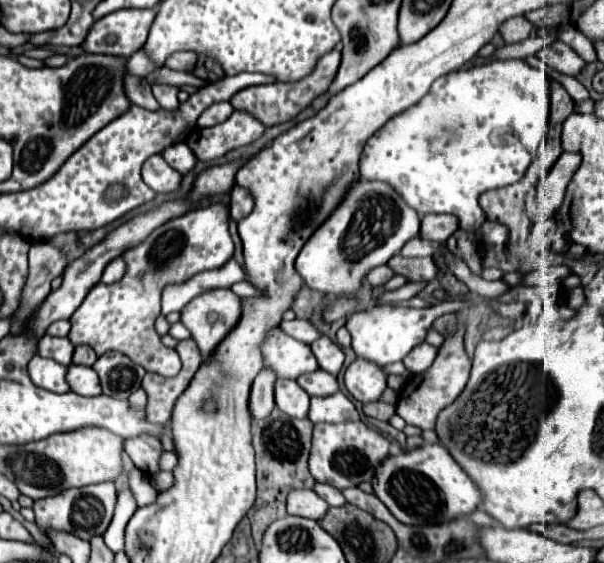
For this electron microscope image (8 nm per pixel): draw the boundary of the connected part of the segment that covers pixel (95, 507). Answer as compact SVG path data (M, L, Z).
M98 483L90 487L62 491L62 495L36 499L32 509L36 513L36 523L40 529L54 527L60 531L70 531L80 539L90 539L92 535L102 535L106 531L114 513L114 505L116 505L114 483Z

